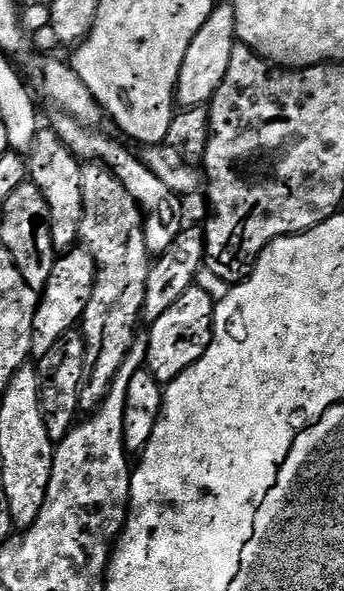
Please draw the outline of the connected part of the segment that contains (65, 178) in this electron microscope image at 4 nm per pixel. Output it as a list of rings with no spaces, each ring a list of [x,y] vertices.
[[[39,127],[36,134],[36,142],[32,142],[28,153],[28,180],[37,186],[40,194],[44,194],[44,202],[48,202],[48,218],[52,226],[52,244],[54,251],[61,254],[70,252],[79,243],[80,240],[80,222],[84,222],[84,198],[80,191],[80,174],[82,173],[82,164],[78,157],[64,146],[60,134],[56,134],[53,127]]]

